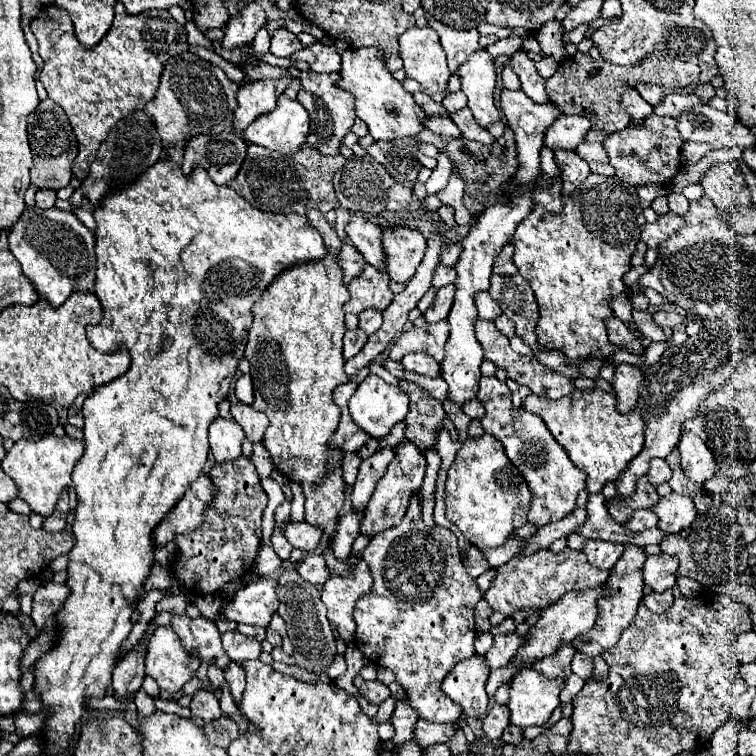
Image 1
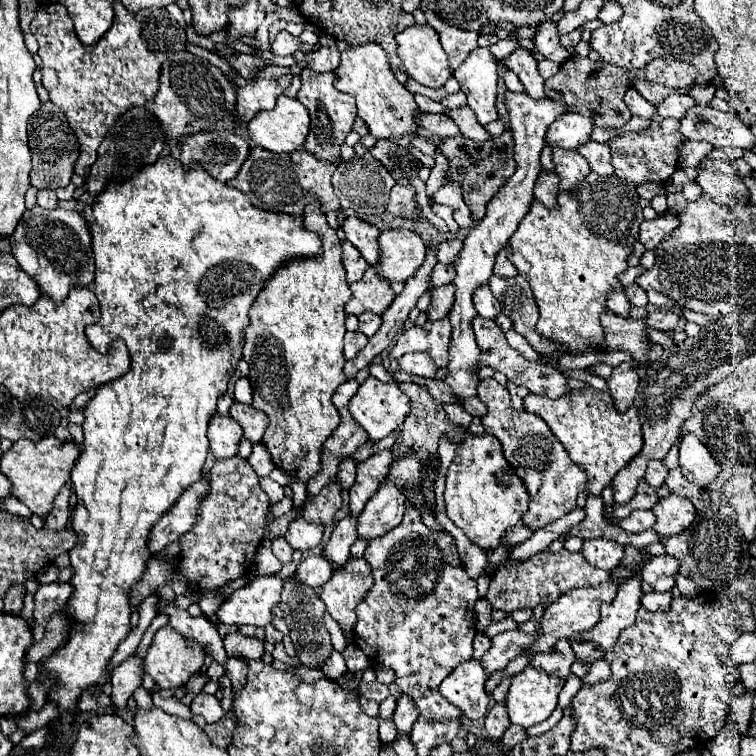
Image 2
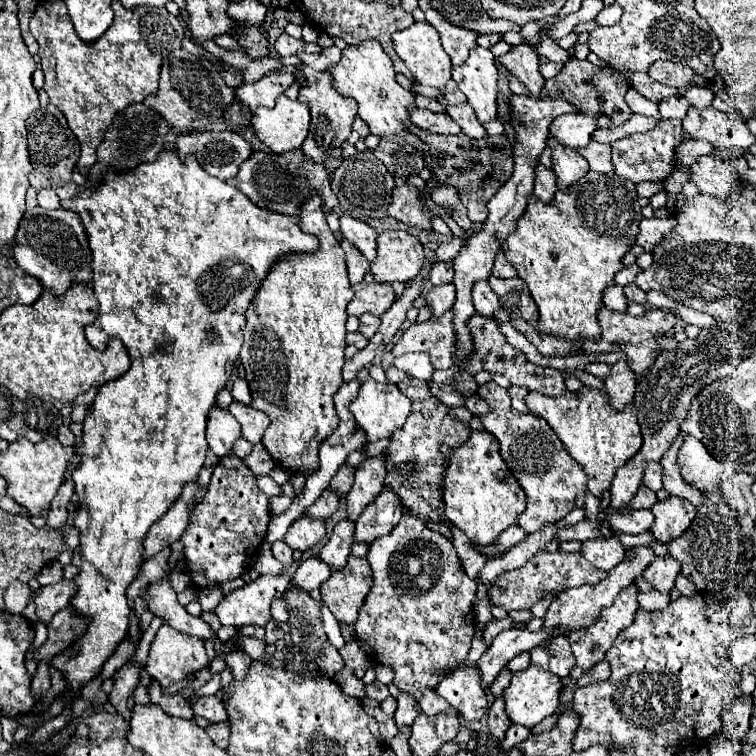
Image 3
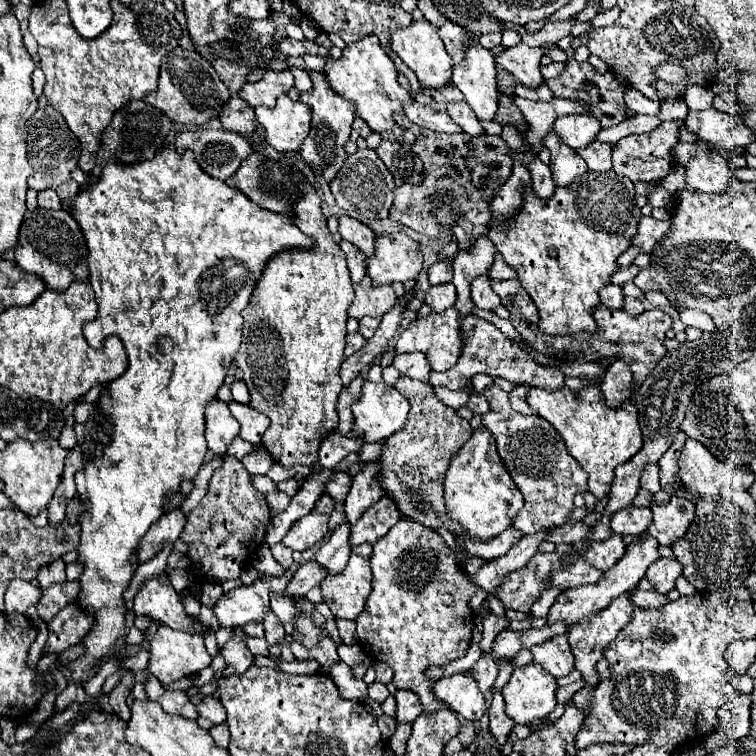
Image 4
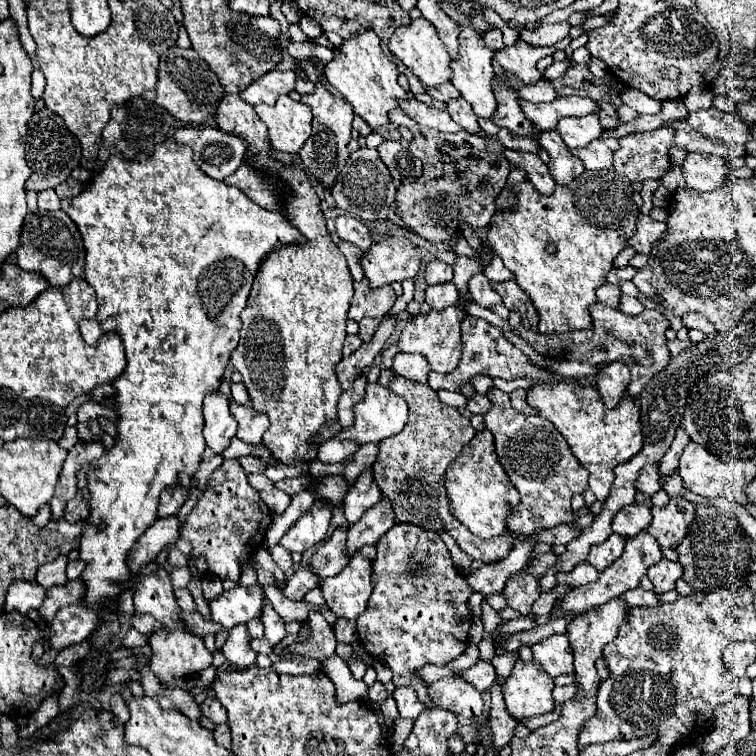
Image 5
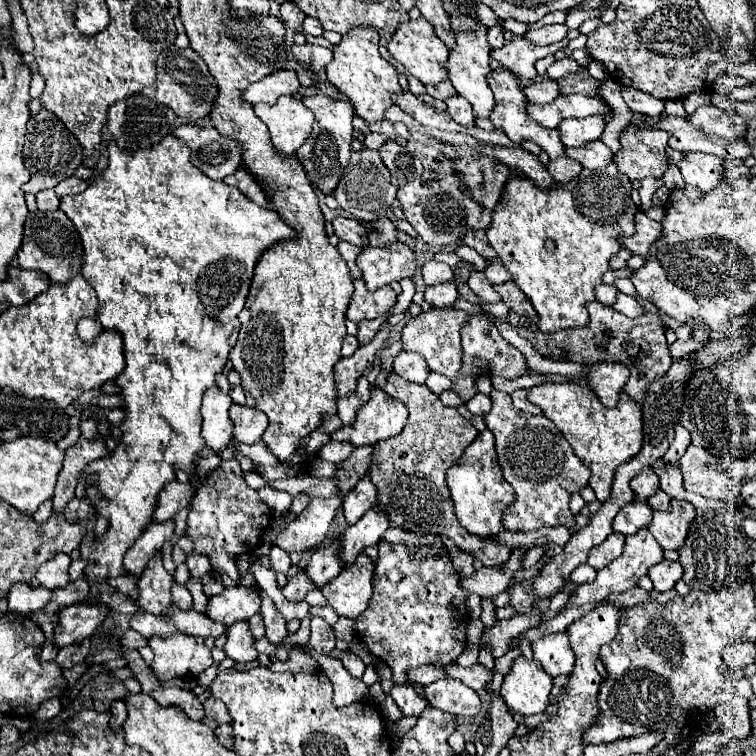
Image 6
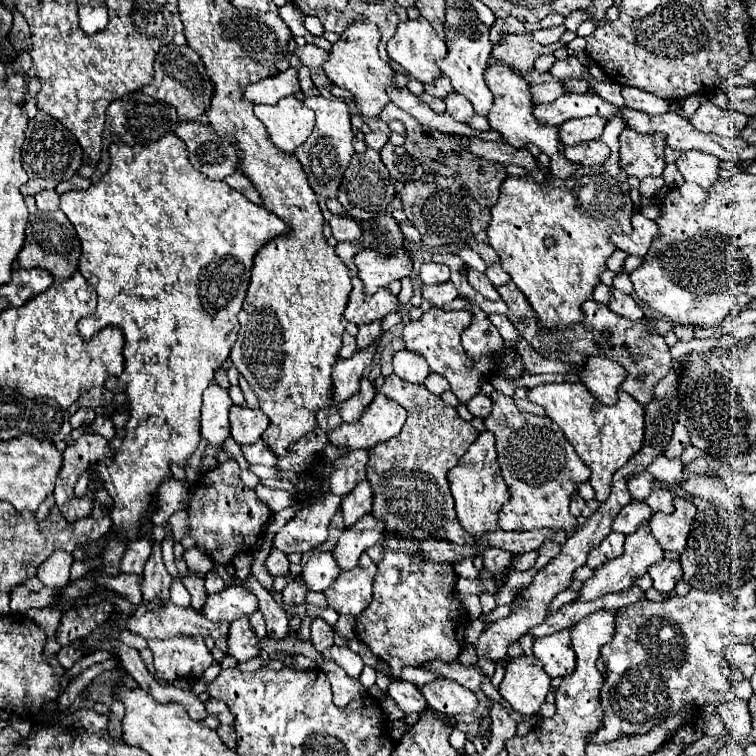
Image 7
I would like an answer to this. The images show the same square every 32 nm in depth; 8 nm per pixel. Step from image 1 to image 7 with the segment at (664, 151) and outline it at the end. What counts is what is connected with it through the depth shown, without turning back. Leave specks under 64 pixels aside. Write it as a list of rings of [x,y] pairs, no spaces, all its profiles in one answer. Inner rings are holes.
[[[622,130],[620,134],[620,170],[638,180],[646,176],[662,176],[666,134],[640,134],[636,130]]]

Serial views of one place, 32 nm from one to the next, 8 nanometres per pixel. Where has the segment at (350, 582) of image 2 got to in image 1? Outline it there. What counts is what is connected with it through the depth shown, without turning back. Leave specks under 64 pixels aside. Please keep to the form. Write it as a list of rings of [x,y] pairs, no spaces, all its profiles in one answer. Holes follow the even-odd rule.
[[[360,560],[352,564],[352,572],[348,576],[330,576],[330,580],[322,588],[322,602],[328,608],[328,620],[336,624],[338,636],[346,642],[346,646],[354,644],[354,606],[356,600],[372,588],[372,576],[368,564]]]

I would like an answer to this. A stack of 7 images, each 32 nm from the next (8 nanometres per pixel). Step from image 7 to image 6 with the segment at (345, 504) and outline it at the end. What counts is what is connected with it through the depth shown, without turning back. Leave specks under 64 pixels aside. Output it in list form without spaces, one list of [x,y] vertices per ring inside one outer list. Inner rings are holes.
[[[368,474],[362,476],[346,496],[342,496],[342,510],[348,524],[356,524],[362,518],[362,514],[374,506],[376,506],[376,486],[372,484]]]

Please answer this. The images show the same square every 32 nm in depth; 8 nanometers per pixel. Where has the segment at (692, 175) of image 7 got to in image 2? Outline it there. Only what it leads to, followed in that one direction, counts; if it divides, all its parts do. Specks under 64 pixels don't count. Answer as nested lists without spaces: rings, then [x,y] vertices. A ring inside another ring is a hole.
[[[726,160],[706,162],[696,178],[696,184],[700,184],[704,194],[716,200],[716,204],[722,208],[732,208],[738,202],[748,202],[748,188],[744,186],[742,176]]]

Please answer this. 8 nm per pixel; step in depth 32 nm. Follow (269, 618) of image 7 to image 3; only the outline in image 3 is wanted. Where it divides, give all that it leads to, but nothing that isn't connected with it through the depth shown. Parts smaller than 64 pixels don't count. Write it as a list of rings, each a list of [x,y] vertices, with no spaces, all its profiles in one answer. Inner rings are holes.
[[[270,620],[268,626],[264,626],[264,628],[266,628],[266,642],[268,642],[268,644],[276,644],[278,640],[284,638],[284,632],[278,628],[276,620]]]

